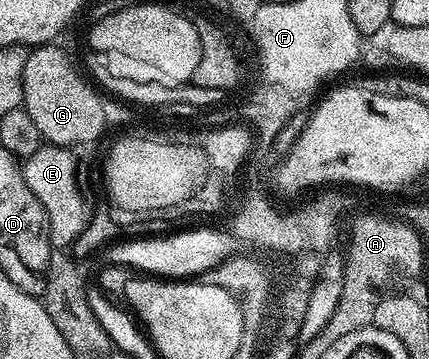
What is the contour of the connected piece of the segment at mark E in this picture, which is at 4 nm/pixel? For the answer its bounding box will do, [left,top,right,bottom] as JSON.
[22,144,92,248]

